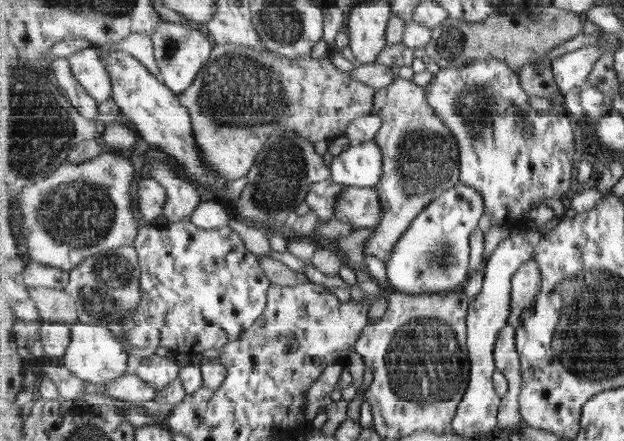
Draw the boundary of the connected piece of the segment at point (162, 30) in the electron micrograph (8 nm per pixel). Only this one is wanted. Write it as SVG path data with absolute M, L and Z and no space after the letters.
M160 20L160 26L156 26L151 38L154 43L154 59L160 65L162 80L176 96L192 87L194 79L210 59L216 44L203 28L190 23L182 25L181 22L173 23L165 20Z

